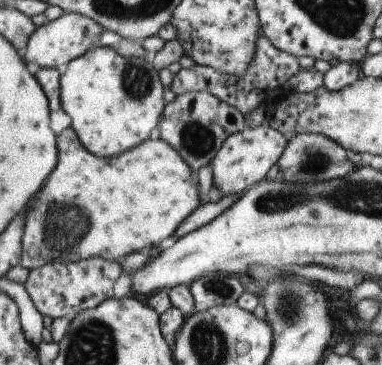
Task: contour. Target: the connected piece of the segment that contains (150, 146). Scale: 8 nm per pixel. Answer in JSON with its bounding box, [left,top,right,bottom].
[19,127,198,271]

